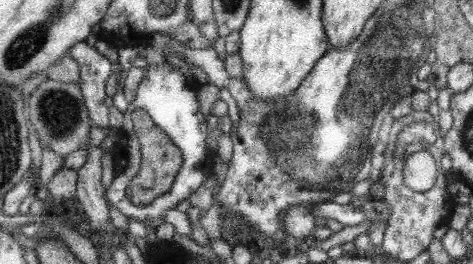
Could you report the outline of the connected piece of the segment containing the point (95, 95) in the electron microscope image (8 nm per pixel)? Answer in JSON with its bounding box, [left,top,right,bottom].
[68,42,114,129]

